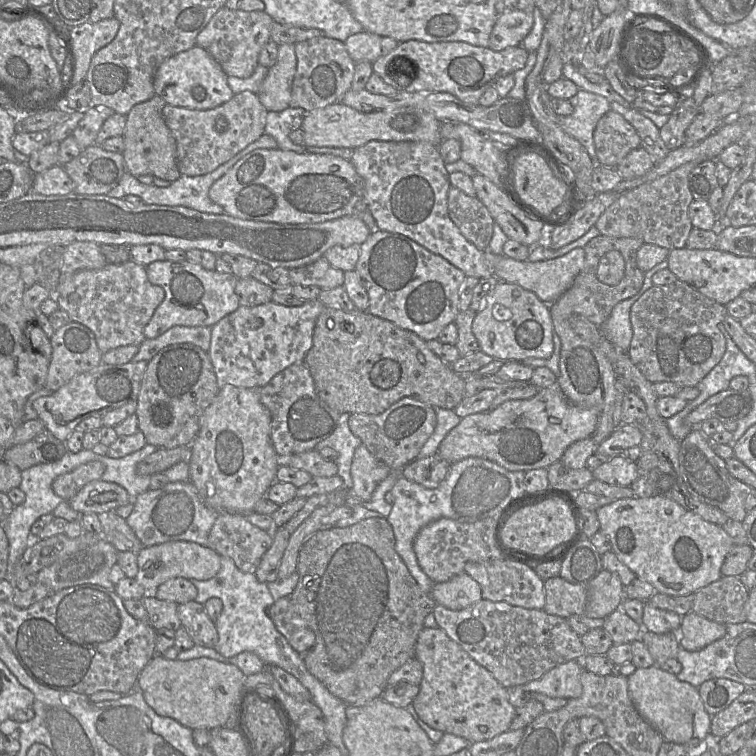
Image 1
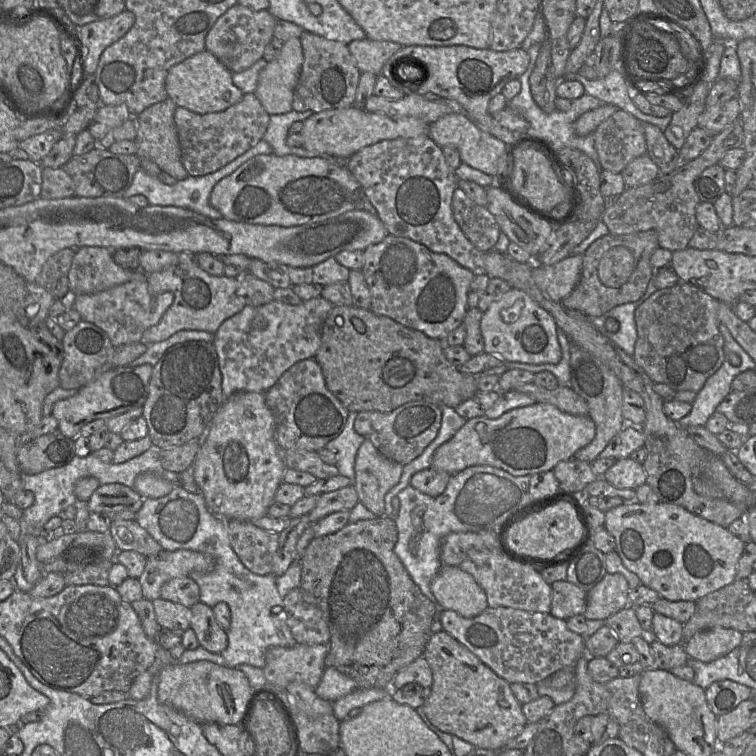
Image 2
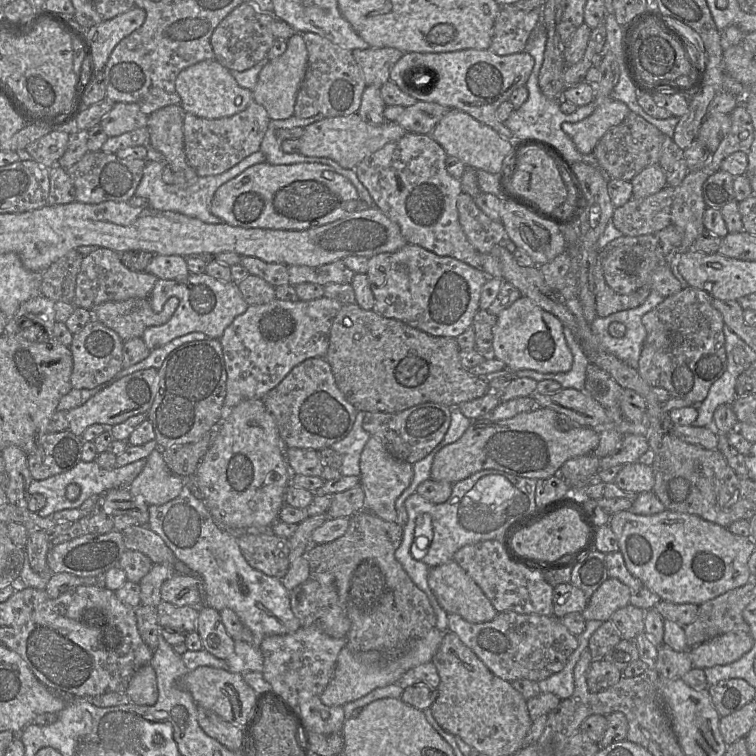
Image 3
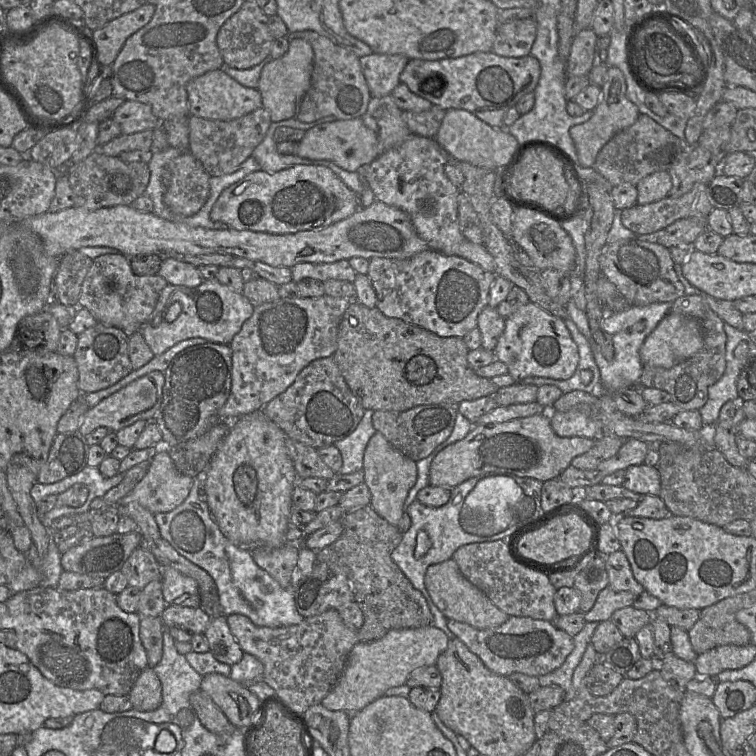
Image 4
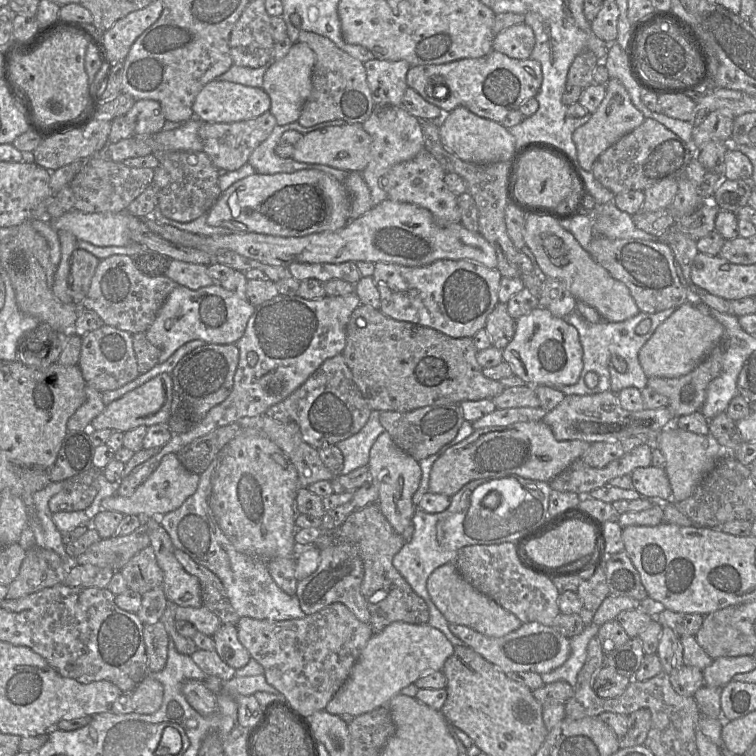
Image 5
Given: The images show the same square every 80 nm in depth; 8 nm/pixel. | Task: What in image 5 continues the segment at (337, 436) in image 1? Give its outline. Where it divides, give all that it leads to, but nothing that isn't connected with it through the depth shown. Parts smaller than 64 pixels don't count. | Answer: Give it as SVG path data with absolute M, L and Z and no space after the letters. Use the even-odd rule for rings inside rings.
M372 410L367 423L358 433L336 443L335 446L344 458L343 468L339 475L346 475L368 464L373 443L385 431L379 422L379 414L380 411Z

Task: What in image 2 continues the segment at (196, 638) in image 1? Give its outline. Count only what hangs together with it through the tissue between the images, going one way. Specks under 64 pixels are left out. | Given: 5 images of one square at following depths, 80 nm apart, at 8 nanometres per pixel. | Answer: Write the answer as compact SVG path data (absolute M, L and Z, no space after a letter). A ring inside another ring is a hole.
M199 601L190 610L190 628L195 632L199 644L209 652L221 654L228 646L228 637L217 622L213 609Z

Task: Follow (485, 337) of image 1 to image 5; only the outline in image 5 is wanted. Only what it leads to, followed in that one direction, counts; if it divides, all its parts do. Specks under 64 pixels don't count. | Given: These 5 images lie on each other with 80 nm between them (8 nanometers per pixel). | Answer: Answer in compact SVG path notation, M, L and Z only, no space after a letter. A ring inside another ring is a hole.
M544 307L515 320L515 334L502 354L513 374L532 386L572 385L578 382L583 370L583 349L577 329Z

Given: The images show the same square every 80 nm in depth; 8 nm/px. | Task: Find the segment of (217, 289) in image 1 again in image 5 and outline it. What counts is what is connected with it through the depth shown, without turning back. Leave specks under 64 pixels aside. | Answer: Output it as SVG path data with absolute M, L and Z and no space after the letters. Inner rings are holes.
M219 283L191 290L178 285L172 290L159 309L154 322L145 331L146 338L161 351L159 363L165 362L180 346L192 341L203 340L207 344L236 344L243 336L248 320L254 313L255 306L248 300L240 299L234 292L223 288Z

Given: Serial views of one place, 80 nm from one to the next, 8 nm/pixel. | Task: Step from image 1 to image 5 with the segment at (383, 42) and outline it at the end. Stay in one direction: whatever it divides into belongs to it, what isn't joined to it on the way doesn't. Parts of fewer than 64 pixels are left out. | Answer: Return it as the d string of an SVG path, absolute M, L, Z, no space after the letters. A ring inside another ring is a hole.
M377 58L363 64L375 105L391 104L402 107L403 96L408 87L406 75L411 65L405 60Z

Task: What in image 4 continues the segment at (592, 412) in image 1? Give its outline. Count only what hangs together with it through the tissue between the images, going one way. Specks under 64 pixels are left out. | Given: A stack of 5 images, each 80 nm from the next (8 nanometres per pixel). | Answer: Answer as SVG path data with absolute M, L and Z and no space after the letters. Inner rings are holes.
M547 414L516 418L503 423L474 424L468 434L441 450L432 460L429 484L452 489L478 475L516 475L545 482L557 479L572 460L587 451L596 440L582 437L560 437L552 429Z

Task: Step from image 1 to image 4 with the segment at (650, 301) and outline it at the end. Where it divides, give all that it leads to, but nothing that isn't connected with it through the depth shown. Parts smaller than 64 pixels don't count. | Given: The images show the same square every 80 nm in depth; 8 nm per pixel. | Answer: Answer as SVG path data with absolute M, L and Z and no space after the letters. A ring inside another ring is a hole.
M699 294L679 297L672 302L670 313L696 318L702 327L704 344L700 351L690 358L671 368L643 365L641 385L668 392L671 402L679 406L682 411L699 410L708 399L708 389L724 374L726 368L726 333L723 329L724 321L710 308Z

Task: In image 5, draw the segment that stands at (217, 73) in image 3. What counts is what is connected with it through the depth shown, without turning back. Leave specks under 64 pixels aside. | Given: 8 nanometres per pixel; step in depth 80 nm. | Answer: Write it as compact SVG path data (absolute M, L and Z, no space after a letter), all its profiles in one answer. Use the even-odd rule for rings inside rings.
M215 79L196 96L193 113L203 122L232 123L254 119L270 107L271 99L262 88Z

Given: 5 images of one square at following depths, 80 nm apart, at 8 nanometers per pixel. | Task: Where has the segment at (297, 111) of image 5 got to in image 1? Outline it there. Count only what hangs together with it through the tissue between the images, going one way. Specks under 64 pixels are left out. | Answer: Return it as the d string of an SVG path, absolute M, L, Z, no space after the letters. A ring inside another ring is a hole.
M289 43L279 45L277 59L268 68L258 91L258 98L268 112L282 111L290 106L291 87L297 65L294 46Z

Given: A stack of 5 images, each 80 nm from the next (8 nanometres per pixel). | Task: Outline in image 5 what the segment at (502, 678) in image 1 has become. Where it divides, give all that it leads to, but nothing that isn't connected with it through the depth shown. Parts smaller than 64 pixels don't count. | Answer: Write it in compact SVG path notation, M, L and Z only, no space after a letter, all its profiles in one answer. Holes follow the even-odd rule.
M539 622L523 623L517 630L502 637L488 637L470 627L454 623L449 623L449 629L465 645L504 673L548 673L560 667L571 652L570 639L560 634L552 626L545 626Z

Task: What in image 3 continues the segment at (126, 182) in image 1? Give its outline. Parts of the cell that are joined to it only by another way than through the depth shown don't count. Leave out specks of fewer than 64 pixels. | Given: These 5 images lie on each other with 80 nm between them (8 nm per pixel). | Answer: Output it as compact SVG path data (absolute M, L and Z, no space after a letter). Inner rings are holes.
M259 150L246 157L224 173L213 176L199 177L198 181L188 188L181 188L176 184L166 184L163 182L162 171L167 167L165 160L146 161L143 177L136 189L134 196L146 198L149 202L149 206L153 209L178 212L190 217L197 218L208 224L225 223L221 218L215 216L210 211L210 204L215 192L220 186L240 175L247 168L265 161L265 155Z

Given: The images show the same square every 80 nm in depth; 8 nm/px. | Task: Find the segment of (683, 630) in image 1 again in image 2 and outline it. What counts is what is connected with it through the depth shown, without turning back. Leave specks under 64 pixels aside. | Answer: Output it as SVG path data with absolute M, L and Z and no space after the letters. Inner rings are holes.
M716 626L694 634L683 647L689 658L702 662L716 660L740 645L743 633Z

